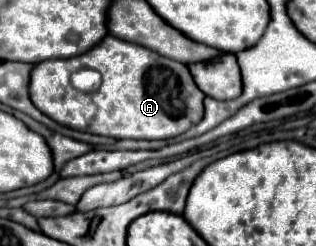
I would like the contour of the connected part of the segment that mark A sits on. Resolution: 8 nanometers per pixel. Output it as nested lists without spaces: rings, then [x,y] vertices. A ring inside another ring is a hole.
[[[105,36],[93,50],[69,60],[45,60],[33,66],[29,88],[33,104],[57,124],[97,136],[141,134],[141,138],[133,140],[167,140],[203,118],[205,94],[197,88],[185,64],[115,36]],[[79,68],[93,68],[103,76],[99,90],[85,94],[71,86],[69,76]]]

